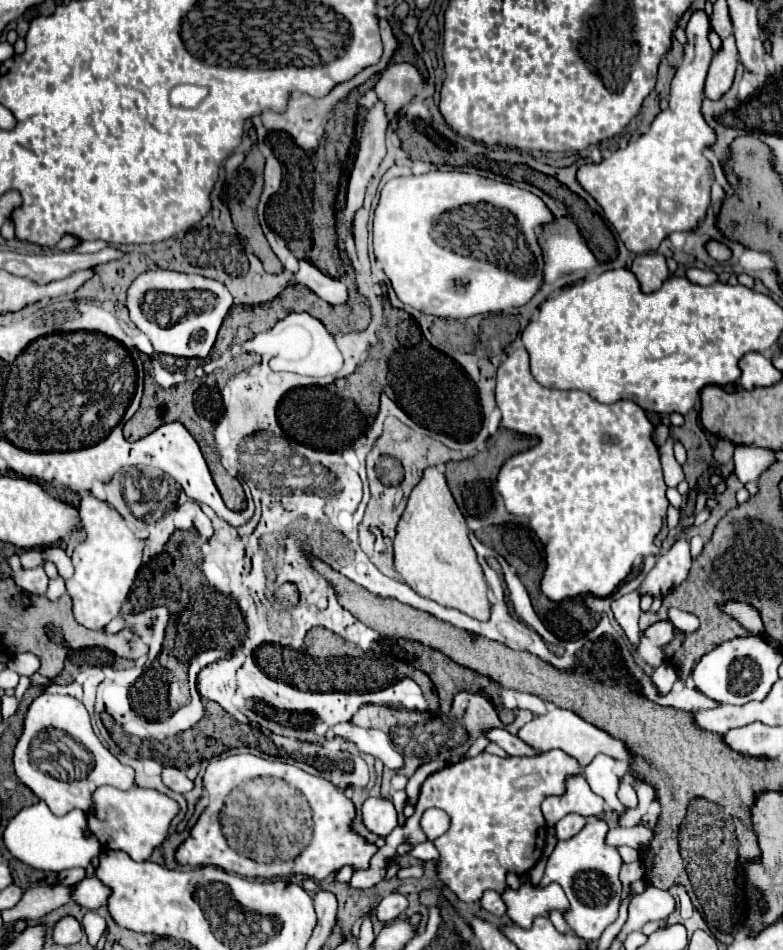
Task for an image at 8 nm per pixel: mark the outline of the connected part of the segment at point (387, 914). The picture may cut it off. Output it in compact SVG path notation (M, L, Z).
M390 893L390 895L386 895L386 897L380 901L380 905L376 907L376 913L374 913L374 915L376 915L376 919L378 919L380 923L388 925L388 923L396 921L398 915L400 915L406 907L408 907L408 901L406 901L404 895L400 895L400 893Z

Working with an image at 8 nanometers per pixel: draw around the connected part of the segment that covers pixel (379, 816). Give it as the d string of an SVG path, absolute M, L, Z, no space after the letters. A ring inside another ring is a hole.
M368 797L362 805L362 819L372 833L388 837L388 833L398 825L398 811L388 797Z

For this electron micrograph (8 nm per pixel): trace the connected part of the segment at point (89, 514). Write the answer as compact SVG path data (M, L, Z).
M92 495L82 497L80 517L88 539L72 553L76 573L66 581L66 591L74 601L76 621L88 629L100 631L108 621L120 615L120 607L130 593L132 581L142 563L142 543L130 531L122 515L118 515L110 505L98 501Z

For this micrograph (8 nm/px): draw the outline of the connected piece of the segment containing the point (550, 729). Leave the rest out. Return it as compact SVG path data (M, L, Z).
M554 707L550 709L546 715L540 715L540 717L534 717L530 723L526 723L520 731L518 731L518 737L530 745L532 749L536 751L550 751L550 749L562 749L564 753L572 755L574 759L578 759L578 763L582 767L586 767L598 753L606 753L614 759L620 759L620 761L630 761L630 753L628 749L624 747L622 741L616 741L614 737L610 737L608 733L600 731L598 727L586 723L582 717L578 717L576 713L568 711L568 709L560 709L560 707Z

